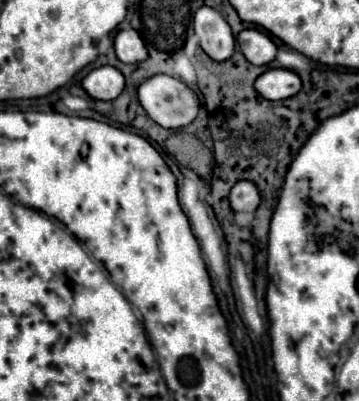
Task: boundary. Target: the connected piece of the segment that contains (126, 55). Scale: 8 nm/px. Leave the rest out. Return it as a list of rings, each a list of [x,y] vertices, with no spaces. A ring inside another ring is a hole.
[[[126,28],[120,30],[114,38],[114,48],[116,48],[116,56],[120,62],[124,64],[134,64],[134,62],[142,62],[148,58],[146,46],[140,38],[140,34],[134,28]]]

